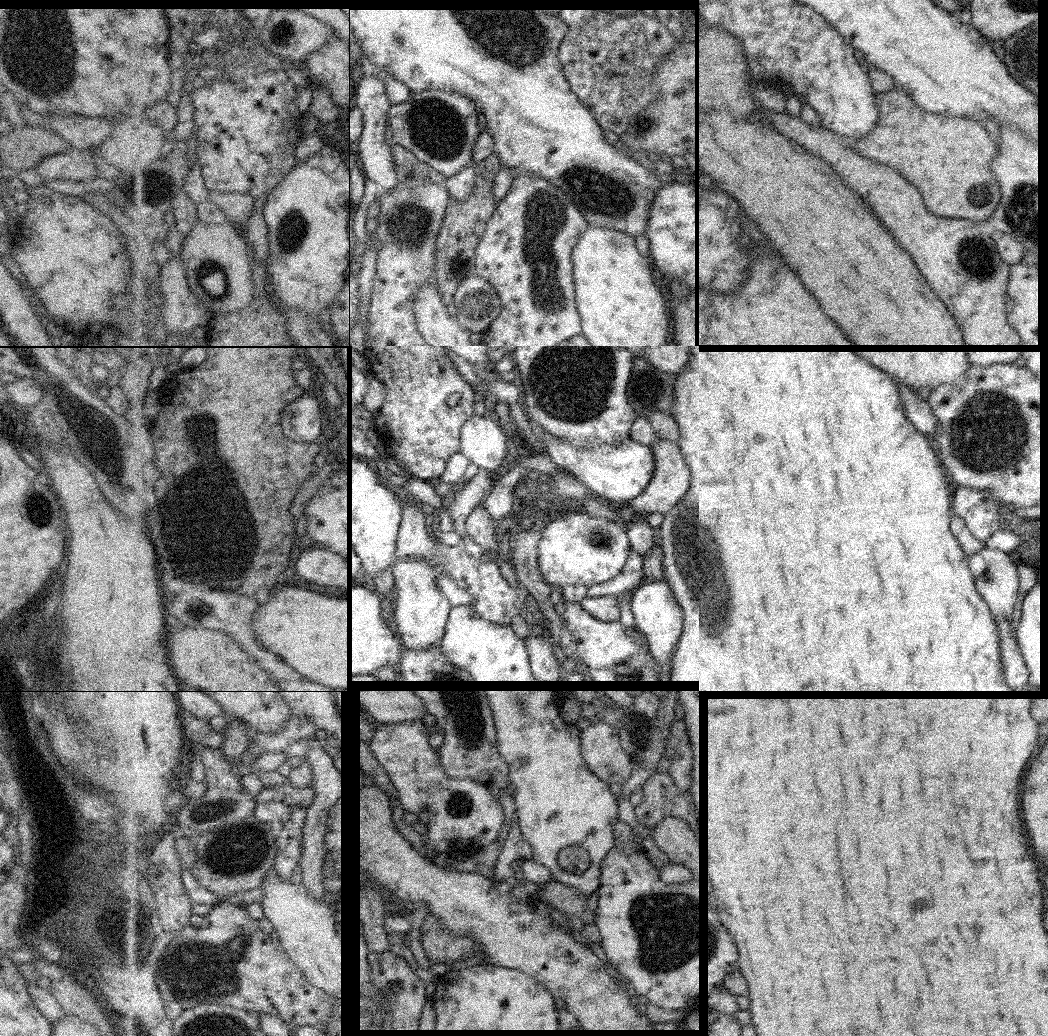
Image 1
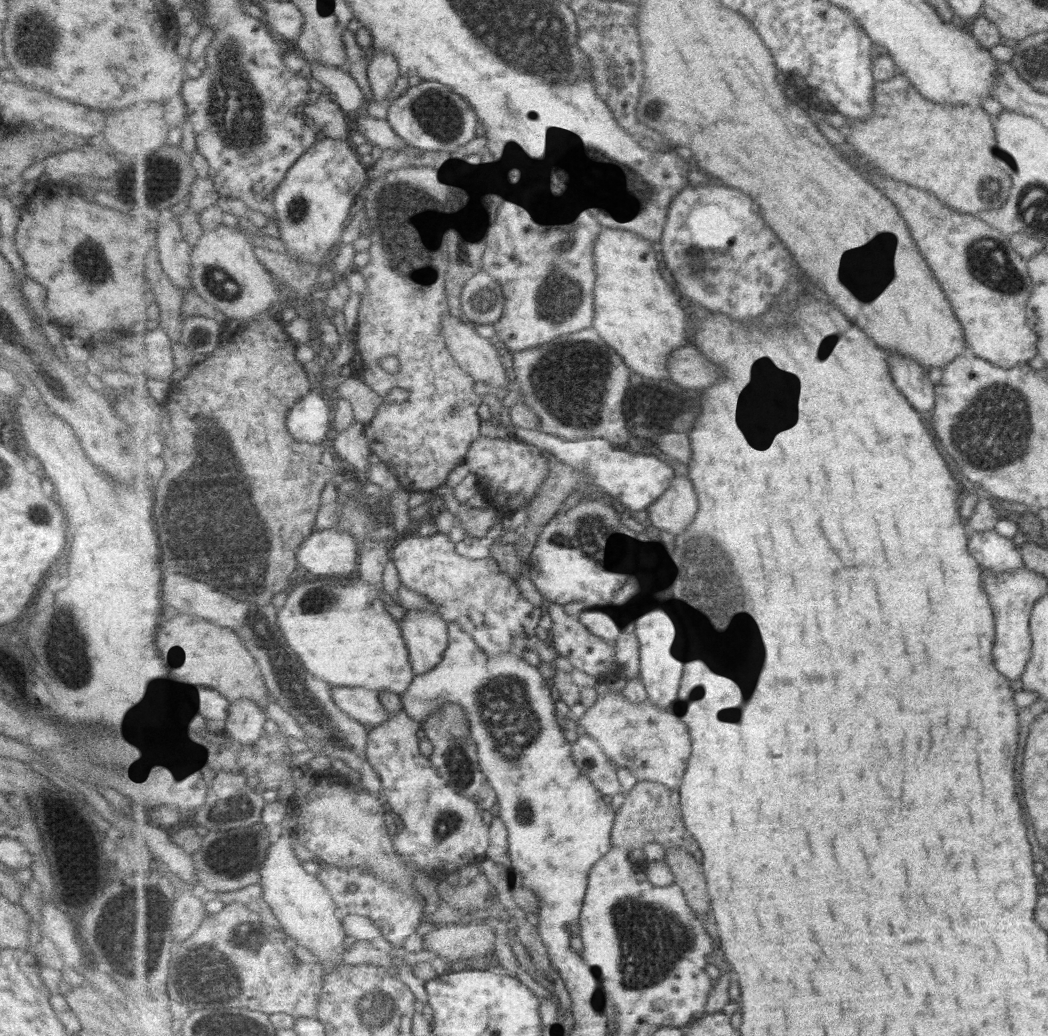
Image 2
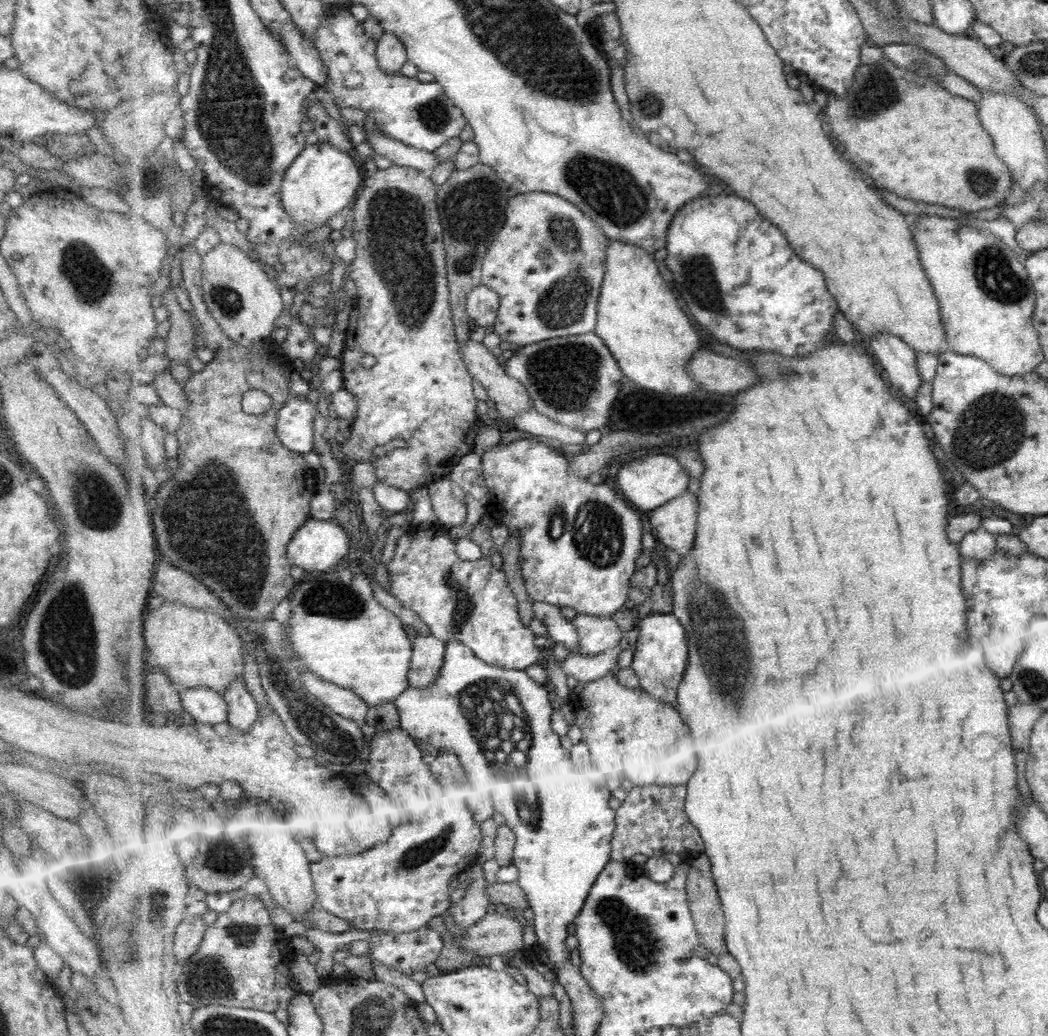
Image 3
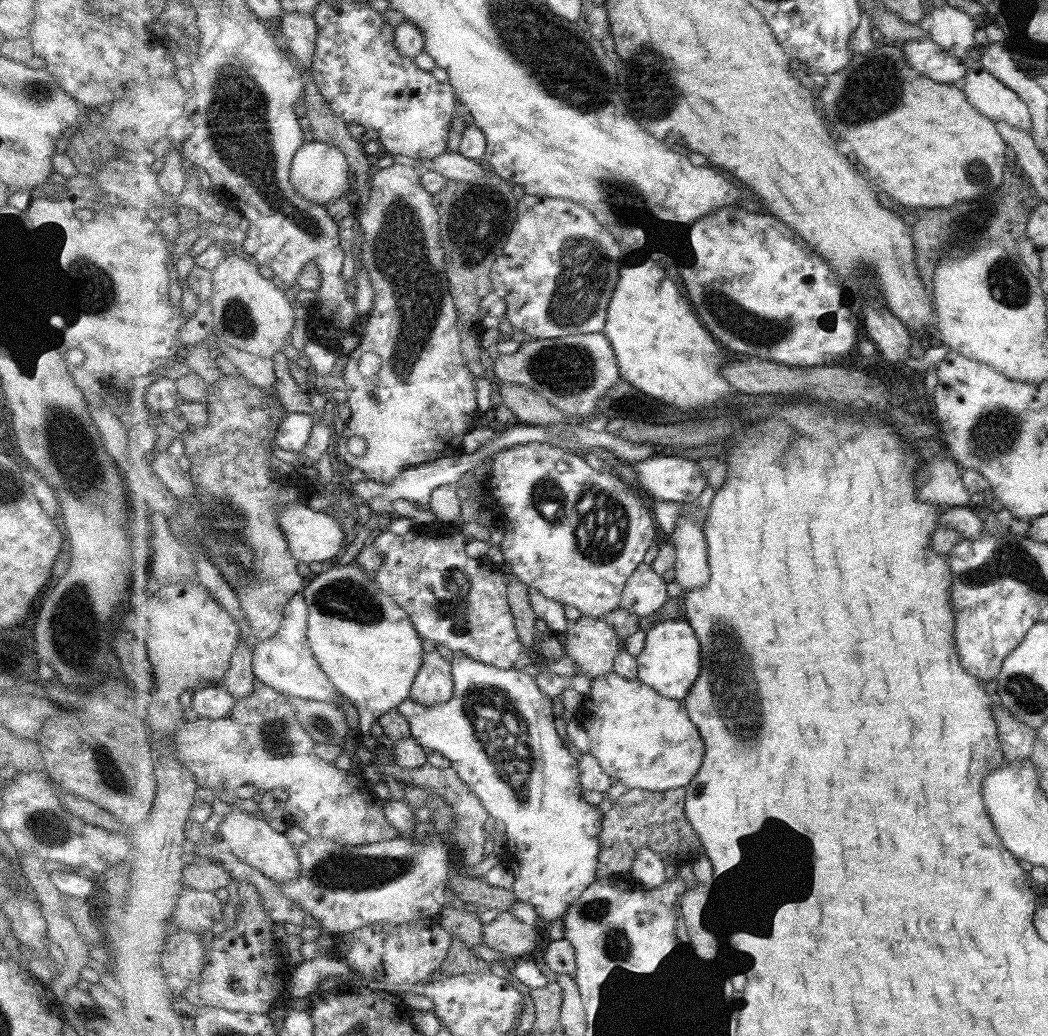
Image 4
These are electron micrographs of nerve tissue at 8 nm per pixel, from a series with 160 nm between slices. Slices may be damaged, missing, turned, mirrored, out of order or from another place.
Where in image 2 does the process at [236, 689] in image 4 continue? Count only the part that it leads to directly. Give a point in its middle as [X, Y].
[246, 724]

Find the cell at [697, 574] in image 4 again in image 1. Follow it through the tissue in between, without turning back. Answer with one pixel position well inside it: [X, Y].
[673, 478]

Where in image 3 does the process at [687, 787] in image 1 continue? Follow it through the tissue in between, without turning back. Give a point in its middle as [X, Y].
[648, 747]

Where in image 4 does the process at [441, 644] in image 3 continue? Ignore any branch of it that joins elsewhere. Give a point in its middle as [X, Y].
[434, 685]

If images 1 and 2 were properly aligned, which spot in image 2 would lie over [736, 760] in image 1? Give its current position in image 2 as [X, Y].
[727, 752]

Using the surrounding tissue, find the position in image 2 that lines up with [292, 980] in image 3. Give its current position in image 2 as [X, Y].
[288, 981]

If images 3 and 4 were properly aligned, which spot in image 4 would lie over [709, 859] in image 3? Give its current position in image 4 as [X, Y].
[705, 860]

